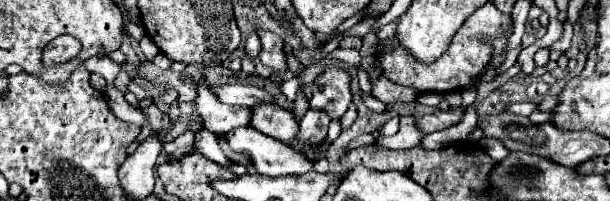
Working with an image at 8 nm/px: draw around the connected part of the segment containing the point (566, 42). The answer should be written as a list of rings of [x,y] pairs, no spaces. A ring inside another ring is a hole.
[[[568,20],[564,21],[563,26],[564,32],[562,38],[551,46],[551,49],[559,50],[561,52],[565,52],[570,47],[574,34],[573,25]]]

